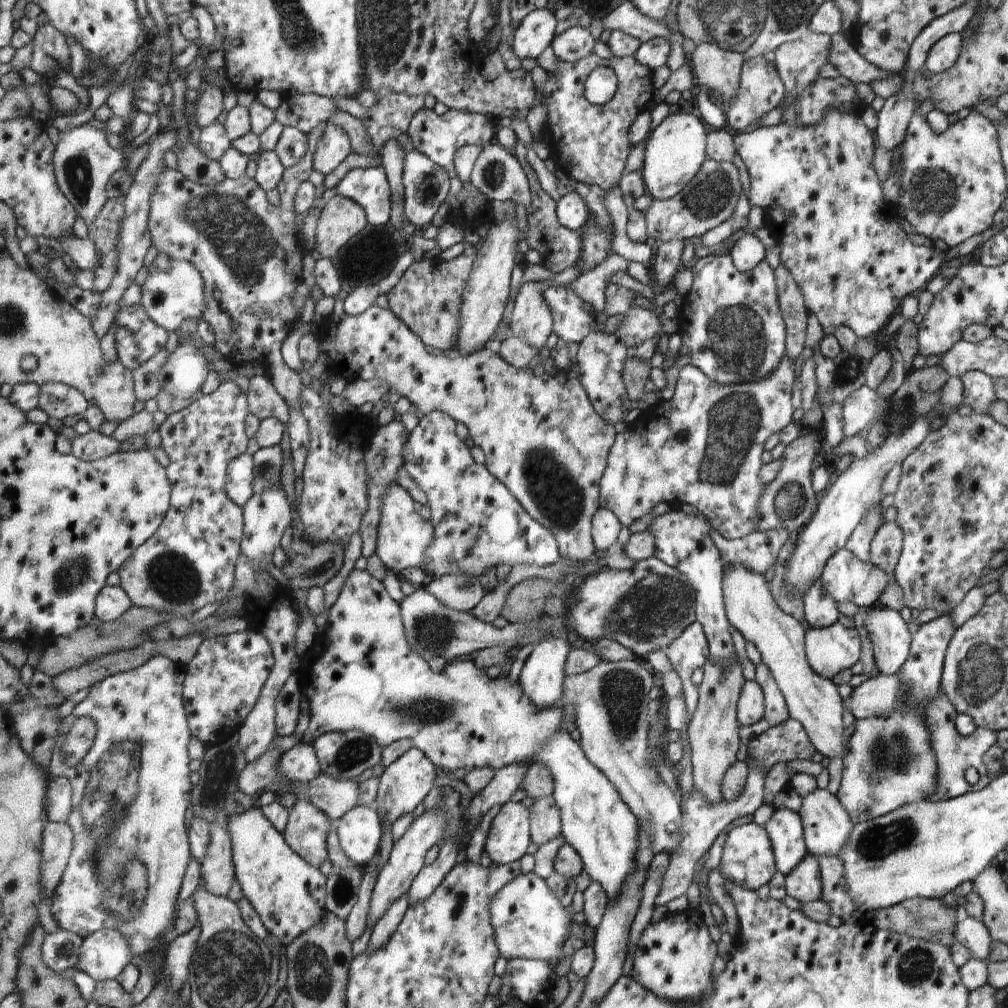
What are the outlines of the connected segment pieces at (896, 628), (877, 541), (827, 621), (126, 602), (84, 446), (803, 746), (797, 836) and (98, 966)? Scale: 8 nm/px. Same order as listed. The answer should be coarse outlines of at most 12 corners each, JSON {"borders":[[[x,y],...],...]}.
{"borders":[[[899,611],[864,616],[879,672],[898,675],[910,632]],[[885,520],[872,539],[869,561],[894,573],[903,529]],[[816,580],[802,599],[812,628],[838,621],[837,603]],[[122,585],[100,592],[96,616],[118,621],[133,605]],[[100,431],[77,435],[72,453],[80,460],[108,458],[121,440]],[[788,719],[747,744],[746,764],[764,774],[779,762],[808,760],[815,748]],[[775,808],[763,827],[786,877],[809,854],[803,819]],[[118,929],[85,939],[79,968],[116,980],[134,960]]]}

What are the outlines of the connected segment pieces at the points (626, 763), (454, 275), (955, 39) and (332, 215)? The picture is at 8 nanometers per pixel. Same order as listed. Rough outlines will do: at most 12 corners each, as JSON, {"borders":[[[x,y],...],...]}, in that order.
{"borders":[[[639,658],[564,678],[584,754],[644,822],[652,850],[683,838],[650,764],[652,674]],[[478,256],[414,260],[386,295],[426,346],[451,352]],[[948,33],[928,51],[924,69],[932,75],[959,60],[962,33]],[[337,194],[321,210],[314,249],[331,259],[368,223]]]}

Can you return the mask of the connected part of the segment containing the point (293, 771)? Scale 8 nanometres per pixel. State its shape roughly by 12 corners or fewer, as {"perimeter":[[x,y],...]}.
{"perimeter":[[302,742],[281,757],[285,782],[318,776],[315,747]]}

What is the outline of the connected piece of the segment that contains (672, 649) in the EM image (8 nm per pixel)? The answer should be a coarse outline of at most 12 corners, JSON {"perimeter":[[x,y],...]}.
{"perimeter":[[695,621],[665,650],[680,676],[692,719],[699,699],[692,672],[709,658],[708,641]]}

